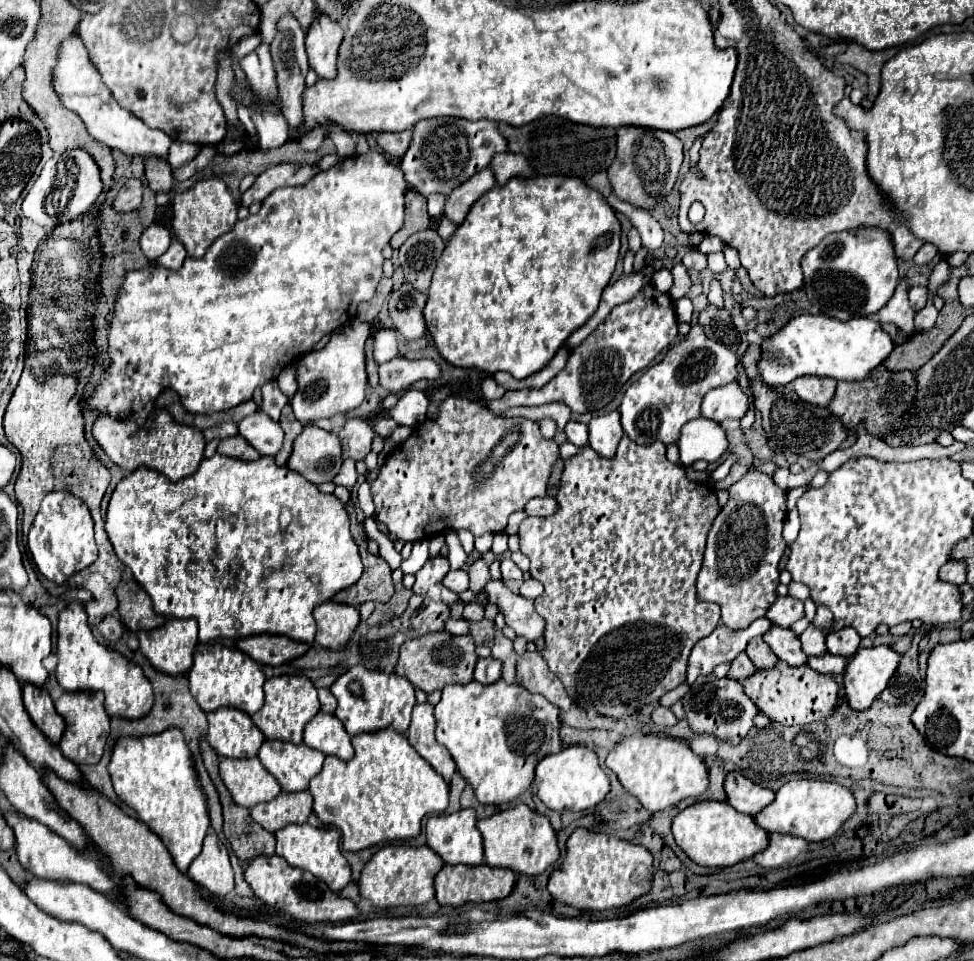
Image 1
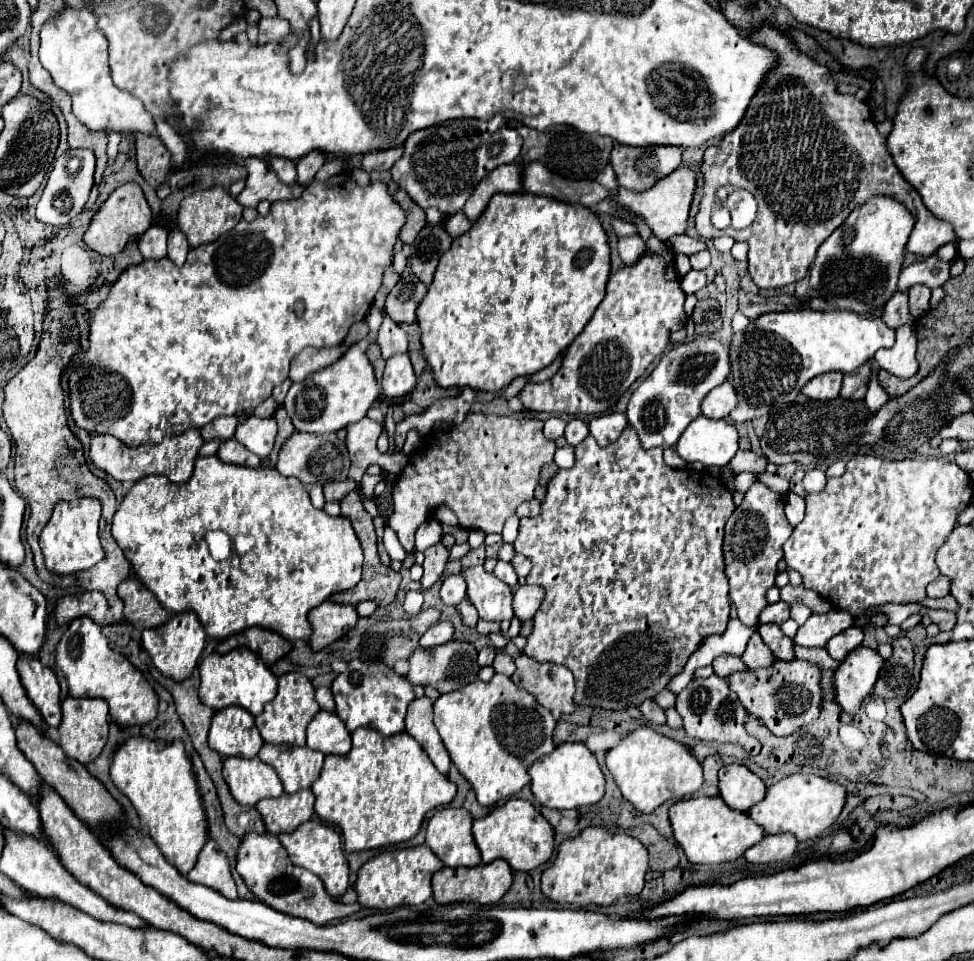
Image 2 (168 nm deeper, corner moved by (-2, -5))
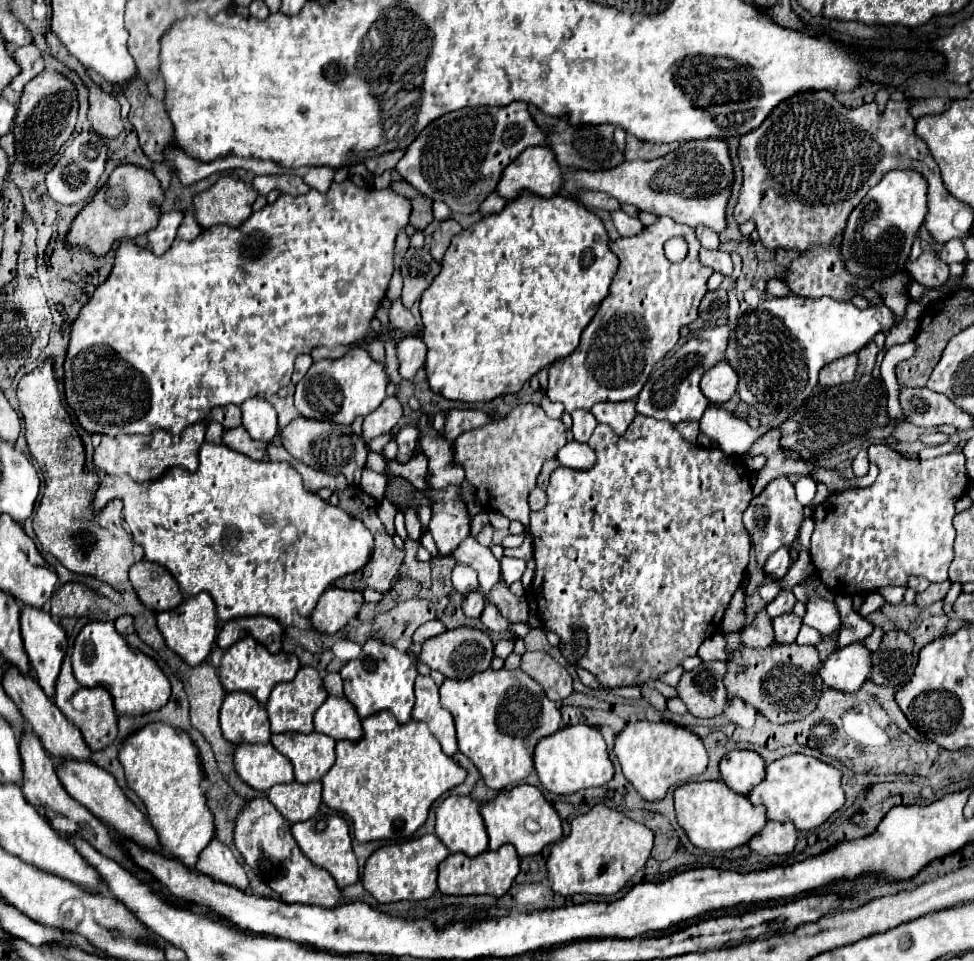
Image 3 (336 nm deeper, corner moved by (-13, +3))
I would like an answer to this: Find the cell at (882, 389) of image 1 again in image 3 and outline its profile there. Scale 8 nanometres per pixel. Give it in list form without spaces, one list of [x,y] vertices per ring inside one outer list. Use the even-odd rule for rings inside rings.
[[[868,344],[868,348],[864,348],[864,352],[858,352],[858,374],[872,372],[872,368],[876,364],[876,354],[878,354],[876,344]]]

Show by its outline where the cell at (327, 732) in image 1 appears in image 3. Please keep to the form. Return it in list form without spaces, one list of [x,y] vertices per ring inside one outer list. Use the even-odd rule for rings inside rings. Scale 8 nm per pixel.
[[[328,696],[314,714],[314,730],[338,740],[360,740],[362,722],[346,698]]]

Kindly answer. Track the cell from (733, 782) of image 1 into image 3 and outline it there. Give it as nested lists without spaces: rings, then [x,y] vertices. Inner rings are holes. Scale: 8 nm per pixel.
[[[732,750],[720,762],[722,780],[736,794],[746,796],[766,776],[766,762],[752,750]]]

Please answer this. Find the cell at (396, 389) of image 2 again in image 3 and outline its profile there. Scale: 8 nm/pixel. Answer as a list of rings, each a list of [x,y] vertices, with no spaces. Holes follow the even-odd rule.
[[[408,336],[398,342],[398,360],[400,360],[400,374],[404,380],[416,376],[420,368],[426,364],[426,344],[420,336]]]

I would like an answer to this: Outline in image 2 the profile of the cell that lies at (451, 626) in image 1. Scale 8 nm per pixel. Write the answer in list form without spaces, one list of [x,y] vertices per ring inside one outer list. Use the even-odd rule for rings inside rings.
[[[437,622],[433,624],[433,628],[429,628],[421,640],[419,640],[419,646],[423,648],[429,648],[429,646],[439,646],[439,644],[445,644],[447,640],[453,638],[453,626],[449,622]]]

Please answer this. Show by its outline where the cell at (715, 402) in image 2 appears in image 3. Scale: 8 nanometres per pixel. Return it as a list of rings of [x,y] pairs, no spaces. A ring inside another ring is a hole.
[[[720,362],[712,372],[708,372],[708,376],[704,376],[700,388],[712,404],[724,404],[738,390],[738,376],[728,362]]]

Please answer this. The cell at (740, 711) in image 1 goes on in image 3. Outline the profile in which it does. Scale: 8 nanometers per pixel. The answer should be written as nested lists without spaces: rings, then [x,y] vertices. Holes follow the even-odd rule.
[[[704,662],[700,668],[684,672],[676,686],[678,696],[686,704],[688,712],[696,718],[716,718],[726,712],[734,698],[728,698],[724,686],[726,662]]]

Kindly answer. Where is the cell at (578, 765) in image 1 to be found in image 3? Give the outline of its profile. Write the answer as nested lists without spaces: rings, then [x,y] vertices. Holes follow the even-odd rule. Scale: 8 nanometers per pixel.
[[[584,724],[566,726],[556,736],[540,740],[534,752],[534,766],[544,788],[554,794],[574,794],[584,788],[598,788],[608,784],[614,776],[614,766],[600,730]]]

